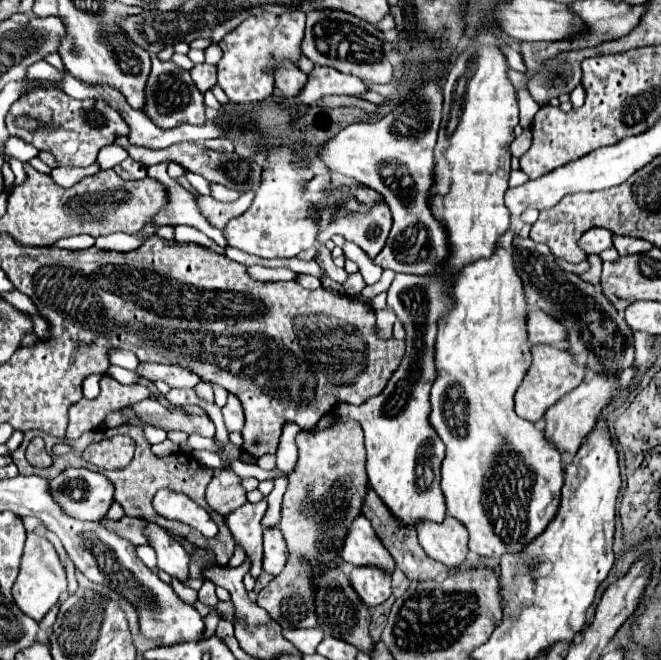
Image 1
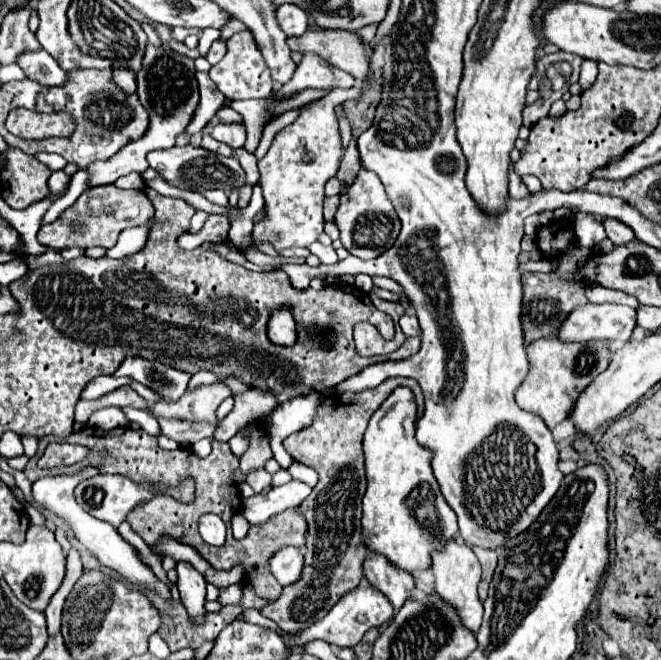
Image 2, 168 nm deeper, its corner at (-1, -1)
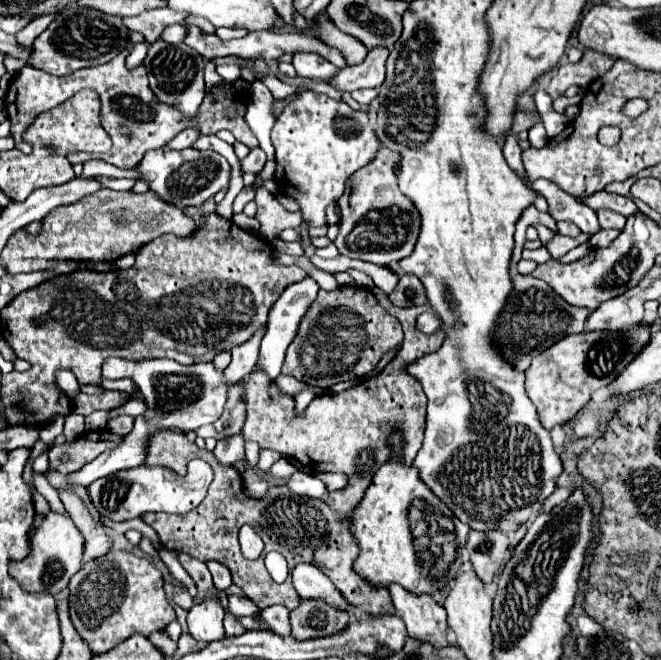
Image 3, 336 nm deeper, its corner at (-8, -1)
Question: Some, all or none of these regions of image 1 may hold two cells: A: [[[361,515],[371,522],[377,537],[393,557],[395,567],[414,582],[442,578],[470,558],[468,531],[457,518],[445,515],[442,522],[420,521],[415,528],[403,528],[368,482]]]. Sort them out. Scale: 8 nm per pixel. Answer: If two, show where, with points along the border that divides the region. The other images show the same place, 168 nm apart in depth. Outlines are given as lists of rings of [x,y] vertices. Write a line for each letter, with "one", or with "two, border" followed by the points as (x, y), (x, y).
A: two, border (415, 528), (418, 544), (421, 548), (435, 560), (440, 561), (453, 570)

